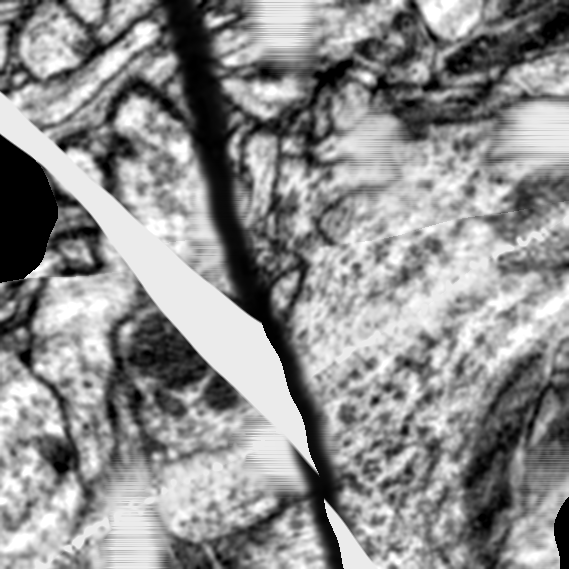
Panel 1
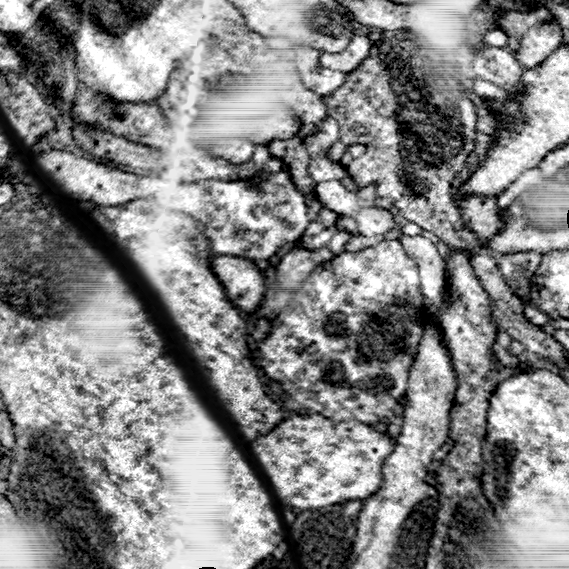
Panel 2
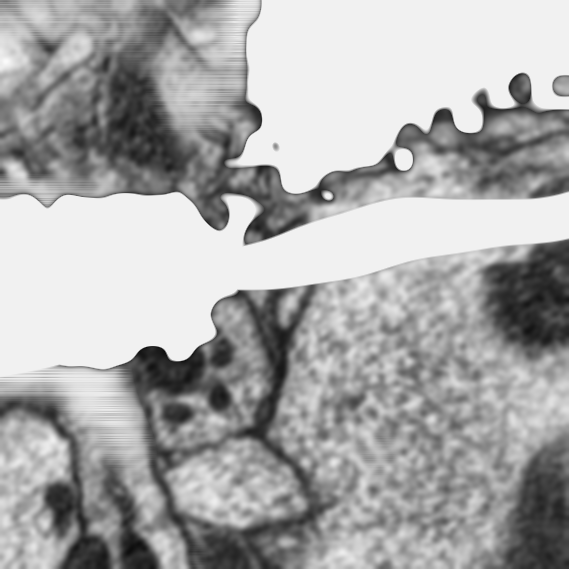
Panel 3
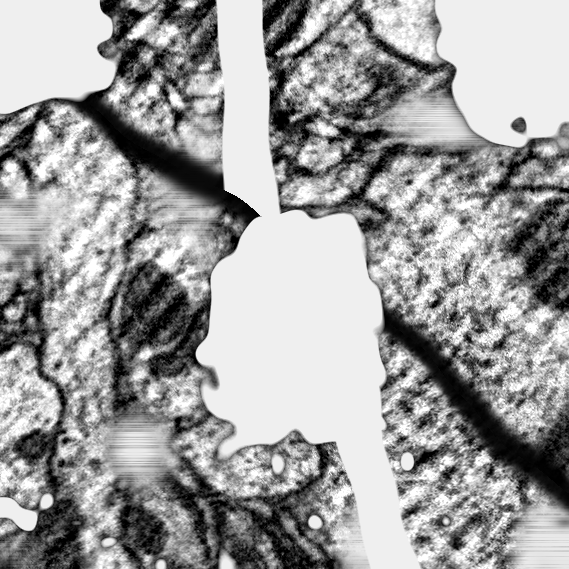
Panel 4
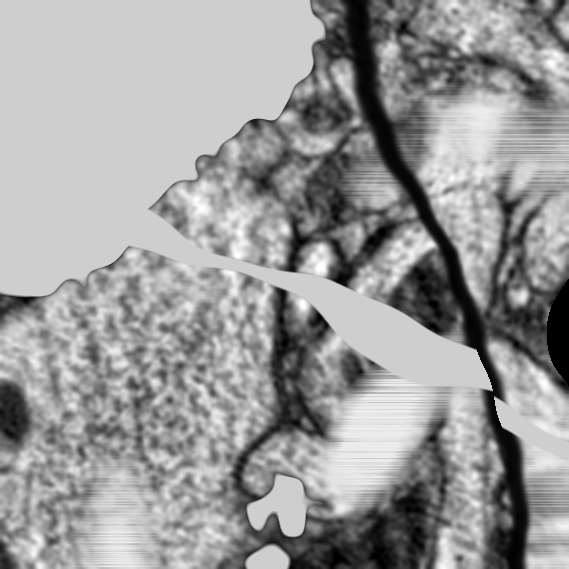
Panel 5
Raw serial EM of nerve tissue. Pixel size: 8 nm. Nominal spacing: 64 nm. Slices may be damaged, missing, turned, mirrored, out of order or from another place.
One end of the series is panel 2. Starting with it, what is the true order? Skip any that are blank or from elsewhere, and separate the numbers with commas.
2, 3, 1, 4, 5

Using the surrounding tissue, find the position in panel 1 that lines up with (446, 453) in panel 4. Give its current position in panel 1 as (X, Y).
(346, 483)

